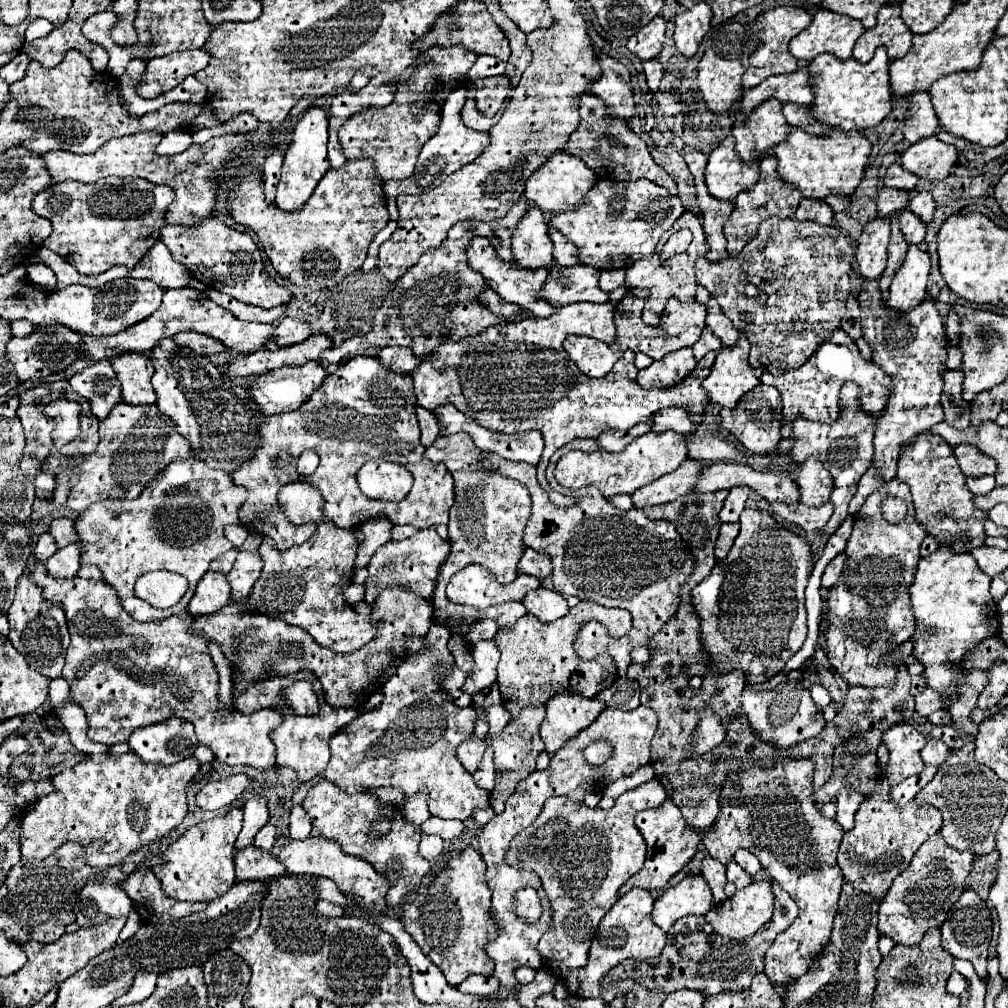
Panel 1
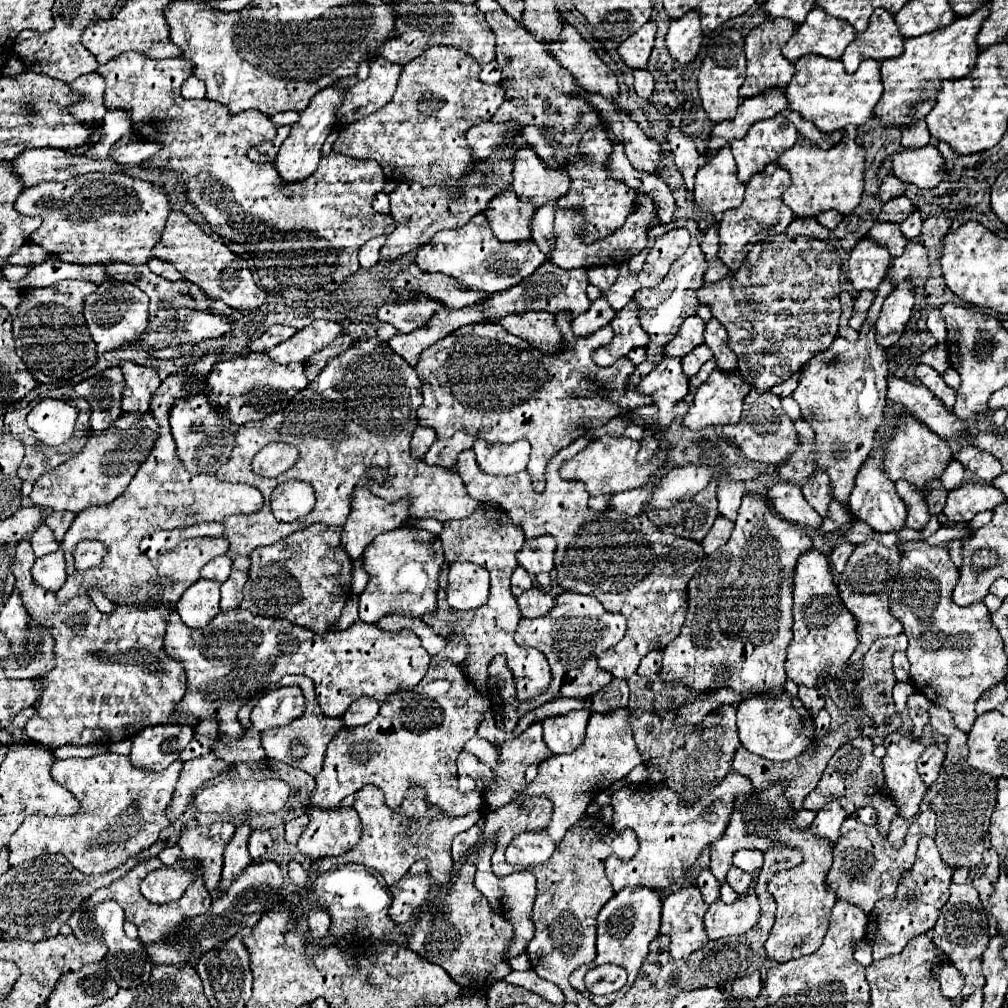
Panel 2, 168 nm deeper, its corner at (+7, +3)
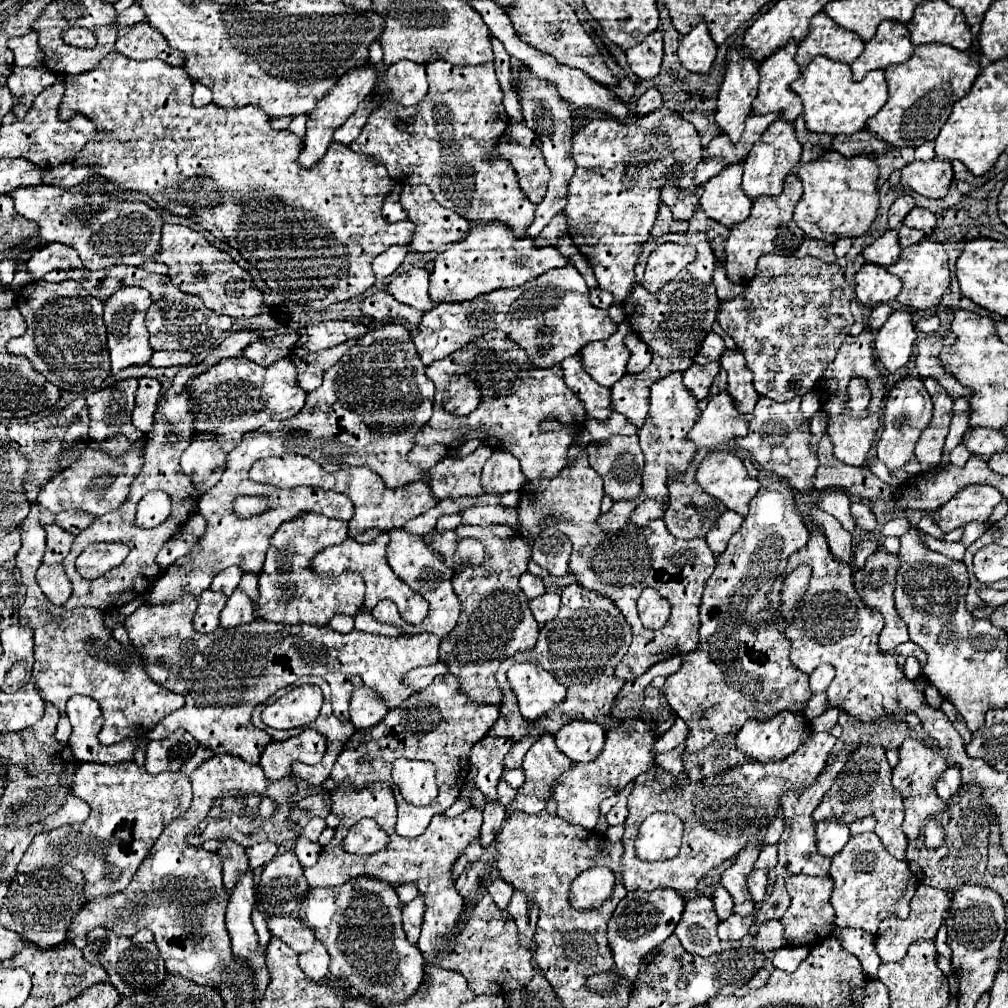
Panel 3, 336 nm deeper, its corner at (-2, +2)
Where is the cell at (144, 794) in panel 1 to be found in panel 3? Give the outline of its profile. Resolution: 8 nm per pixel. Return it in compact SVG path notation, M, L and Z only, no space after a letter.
M83 762L75 770L71 792L91 806L89 818L83 824L69 824L37 834L17 870L29 874L49 864L71 864L83 872L87 900L95 896L111 896L123 890L157 842L163 828L175 816L181 816L191 804L191 784L187 774L181 770L147 774L135 762Z

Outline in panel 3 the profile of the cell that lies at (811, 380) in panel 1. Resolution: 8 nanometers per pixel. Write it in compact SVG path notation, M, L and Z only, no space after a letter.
M967 428L963 434L963 444L971 454L995 454L1003 452L1007 438L999 430L991 428Z

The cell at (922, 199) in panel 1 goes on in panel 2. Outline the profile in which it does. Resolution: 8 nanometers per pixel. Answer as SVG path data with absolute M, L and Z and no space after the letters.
M914 211L914 213L900 225L900 231L902 231L902 235L910 241L910 239L914 239L914 237L920 235L920 227L922 227L922 217L920 217L918 211Z

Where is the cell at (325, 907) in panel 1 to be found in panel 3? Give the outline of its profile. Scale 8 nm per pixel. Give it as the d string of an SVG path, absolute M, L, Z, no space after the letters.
M315 940L313 948L299 954L299 966L311 980L323 980L329 974L329 952L321 940Z

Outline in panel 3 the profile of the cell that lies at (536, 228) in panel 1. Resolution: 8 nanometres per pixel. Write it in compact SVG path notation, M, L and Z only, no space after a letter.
M437 60L427 64L427 80L429 92L419 104L381 104L379 108L375 108L367 124L363 126L363 132L349 144L349 148L357 154L365 154L375 158L377 162L383 162L389 176L401 186L425 184L441 206L455 210L471 222L499 220L513 230L515 238L523 238L529 228L527 224L531 224L535 218L537 206L529 202L527 196L523 196L511 164L503 158L493 158L497 140L503 134L503 128L507 128L509 124L509 116L505 112L505 106L501 104L503 92L495 78L493 62L487 62L483 66L455 66Z

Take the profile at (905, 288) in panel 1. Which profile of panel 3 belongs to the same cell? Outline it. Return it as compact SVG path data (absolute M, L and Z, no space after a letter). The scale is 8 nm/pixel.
M903 308L893 310L883 328L875 332L877 358L885 364L889 372L895 372L897 368L907 364L915 340L917 330L913 326L913 314Z

